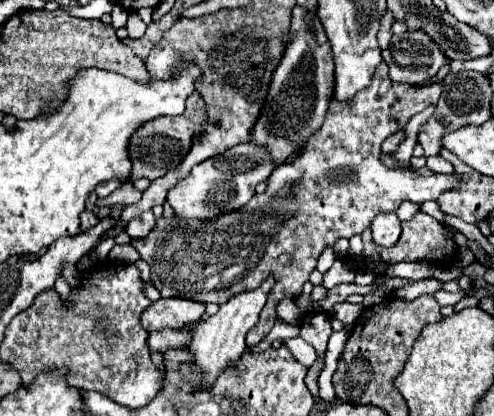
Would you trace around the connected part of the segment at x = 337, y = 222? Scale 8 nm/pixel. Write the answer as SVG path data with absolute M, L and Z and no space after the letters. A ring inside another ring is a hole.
M386 62L378 64L378 70L374 70L372 84L366 90L360 90L350 102L338 102L330 100L330 110L326 112L326 122L322 124L322 130L310 138L310 146L302 150L302 154L290 162L278 166L270 178L268 188L264 194L252 196L252 200L242 206L240 210L222 214L212 220L180 220L176 216L166 218L160 216L156 220L154 230L146 238L130 240L130 244L138 250L140 258L150 264L152 270L152 282L158 288L162 298L188 298L194 302L214 302L222 306L228 298L256 290L260 282L264 282L270 274L274 276L274 286L270 290L270 298L266 306L262 308L260 320L246 334L246 344L256 346L274 326L274 314L276 306L284 298L296 300L302 294L302 286L316 268L318 256L334 246L338 238L352 238L356 234L362 234L366 228L370 228L372 220L378 216L378 212L396 212L402 202L416 202L424 204L426 200L436 200L442 192L450 190L458 184L458 178L454 174L434 174L434 176L420 176L414 174L410 168L386 168L380 160L380 140L386 140L390 134L398 132L402 124L406 124L414 114L422 112L424 108L438 102L442 92L442 82L434 82L430 86L410 86L410 84L396 84L390 82L388 66ZM288 200L294 204L294 214L288 216Z

